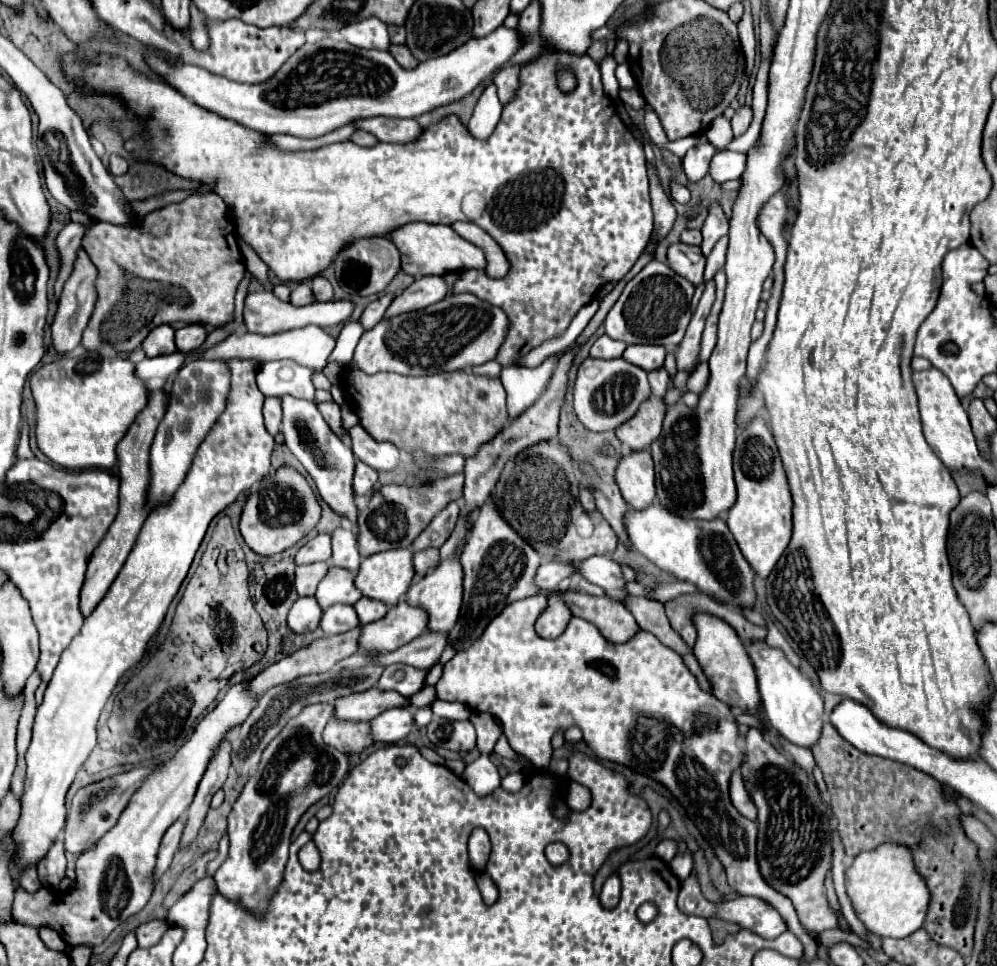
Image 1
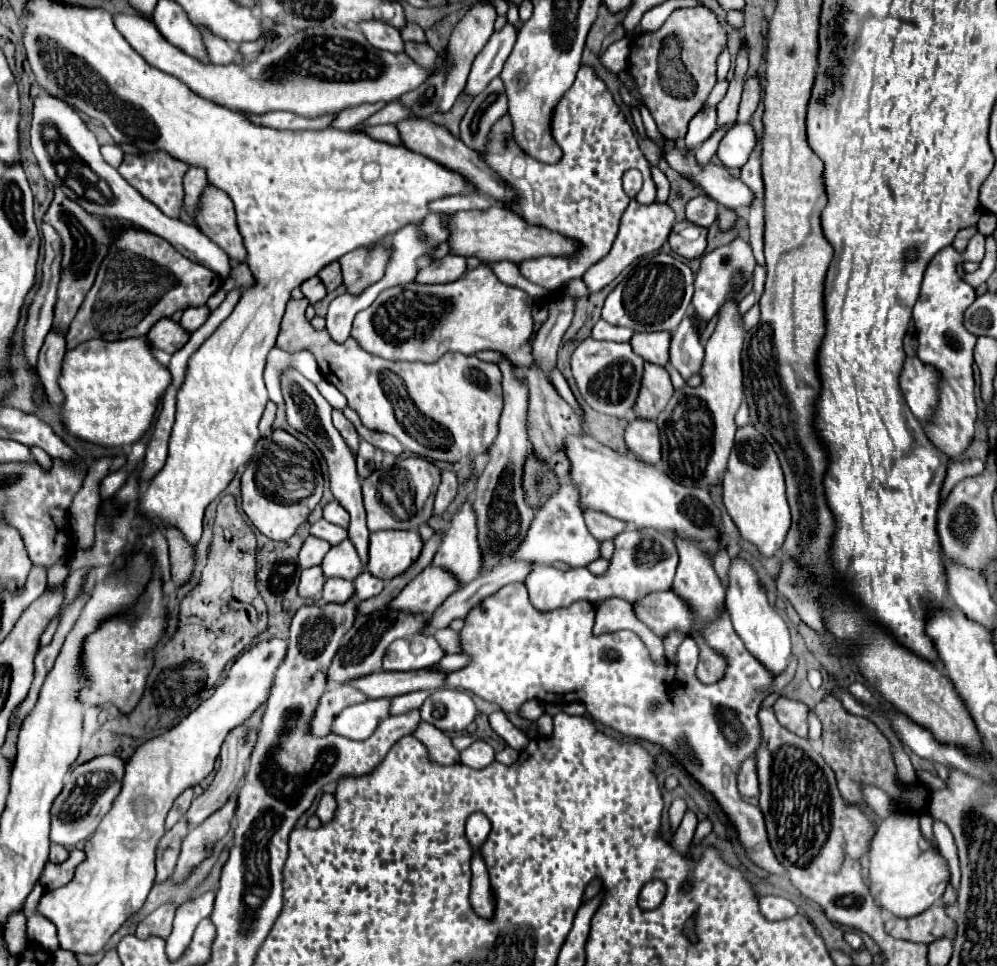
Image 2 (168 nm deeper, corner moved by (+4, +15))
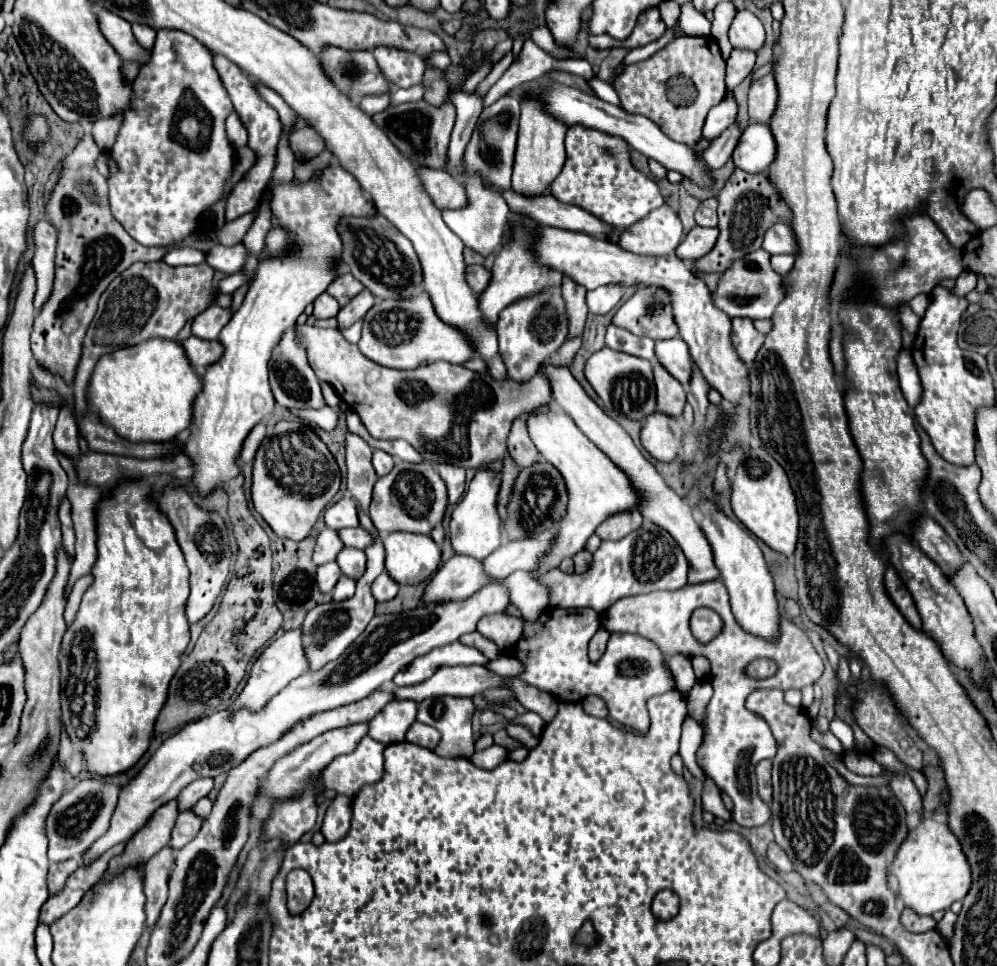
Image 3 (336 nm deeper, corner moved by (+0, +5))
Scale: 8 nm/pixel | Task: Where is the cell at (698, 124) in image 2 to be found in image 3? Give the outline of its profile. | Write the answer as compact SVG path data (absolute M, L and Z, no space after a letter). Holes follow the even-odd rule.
M728 94L718 106L714 106L708 112L702 134L706 138L718 138L732 122L736 122L736 114L738 114L738 102L736 102L734 94Z

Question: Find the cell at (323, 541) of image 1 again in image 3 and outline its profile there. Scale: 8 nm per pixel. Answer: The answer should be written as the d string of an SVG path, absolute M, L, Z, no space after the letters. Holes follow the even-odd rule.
M362 526L340 530L340 538L346 546L354 546L354 548L362 548L362 550L372 546L372 542L374 542L372 534L368 534L368 530L364 530Z

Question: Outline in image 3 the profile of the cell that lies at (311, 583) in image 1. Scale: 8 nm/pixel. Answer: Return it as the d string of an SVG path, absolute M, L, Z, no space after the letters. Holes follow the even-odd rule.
M324 528L320 532L320 536L316 538L316 548L314 548L314 564L326 564L326 562L332 562L336 560L336 554L342 550L342 542L340 542L340 536L336 530L332 528Z

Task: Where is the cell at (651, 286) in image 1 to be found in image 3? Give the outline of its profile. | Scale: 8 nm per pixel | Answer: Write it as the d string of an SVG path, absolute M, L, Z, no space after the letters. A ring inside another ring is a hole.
M640 288L636 294L620 306L612 324L630 330L638 336L652 340L666 340L678 336L668 296L658 288Z

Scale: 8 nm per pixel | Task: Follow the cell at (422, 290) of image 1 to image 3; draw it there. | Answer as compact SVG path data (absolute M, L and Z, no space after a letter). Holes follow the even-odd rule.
M468 266L466 268L466 280L476 294L482 294L490 282L490 270L486 270L482 266Z

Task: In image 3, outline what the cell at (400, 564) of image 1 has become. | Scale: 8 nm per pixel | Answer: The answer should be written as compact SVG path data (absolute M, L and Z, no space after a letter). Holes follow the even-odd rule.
M394 532L384 536L386 570L398 584L418 584L430 578L442 552L430 536L412 532Z

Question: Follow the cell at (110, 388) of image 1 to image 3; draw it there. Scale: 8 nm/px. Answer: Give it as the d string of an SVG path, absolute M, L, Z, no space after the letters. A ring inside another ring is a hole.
M154 338L100 358L94 368L88 400L98 406L100 420L130 442L168 442L192 422L194 400L202 378L192 368L184 346L176 340Z

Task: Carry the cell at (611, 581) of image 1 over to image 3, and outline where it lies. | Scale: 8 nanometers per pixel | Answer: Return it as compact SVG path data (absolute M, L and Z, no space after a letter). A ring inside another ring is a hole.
M552 530L540 532L534 538L522 538L516 542L508 542L494 550L488 558L484 558L484 572L492 580L504 580L514 570L536 570L540 556L550 548L554 538Z

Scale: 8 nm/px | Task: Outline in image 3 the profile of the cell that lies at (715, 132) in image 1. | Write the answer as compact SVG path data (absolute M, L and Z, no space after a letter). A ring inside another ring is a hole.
M720 2L716 8L714 8L714 22L712 22L712 36L718 40L718 46L722 50L722 58L726 60L732 52L732 46L728 42L728 28L734 20L734 14L736 14L736 8L732 2Z

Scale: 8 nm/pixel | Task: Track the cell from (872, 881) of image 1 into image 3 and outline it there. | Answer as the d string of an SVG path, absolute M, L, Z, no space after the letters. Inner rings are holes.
M924 818L914 830L910 830L888 872L898 878L898 896L918 914L948 910L952 902L964 900L972 884L970 864L962 852L962 844L946 822L936 822L934 818Z

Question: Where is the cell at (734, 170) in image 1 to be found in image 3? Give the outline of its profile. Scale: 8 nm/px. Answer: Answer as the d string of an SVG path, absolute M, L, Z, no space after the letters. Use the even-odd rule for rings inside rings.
M750 124L734 148L734 164L750 174L766 172L776 158L776 140L768 124Z

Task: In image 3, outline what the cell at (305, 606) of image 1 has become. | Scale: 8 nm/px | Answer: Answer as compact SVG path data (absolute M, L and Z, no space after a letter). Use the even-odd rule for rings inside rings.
M328 562L328 564L320 566L318 568L318 576L316 576L320 590L322 592L330 592L336 586L336 582L338 582L340 576L342 576L340 574L340 566L336 566L336 562Z

